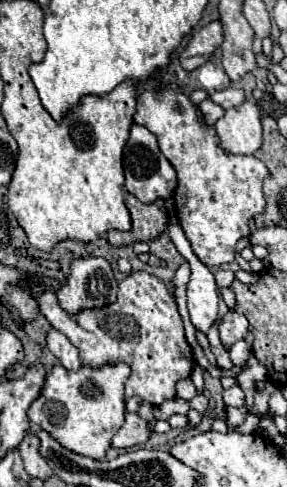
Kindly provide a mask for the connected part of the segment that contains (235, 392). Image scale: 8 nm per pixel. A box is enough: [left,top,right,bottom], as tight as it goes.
[223,386,245,408]

